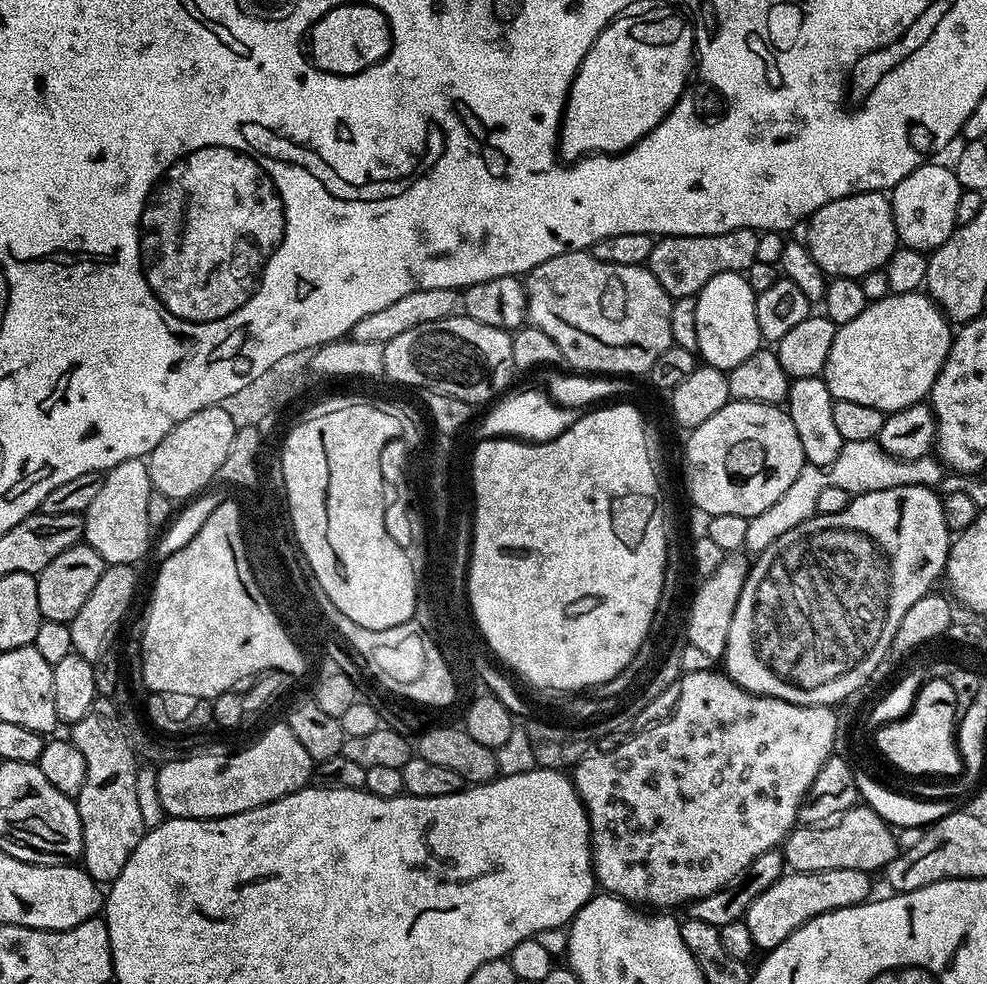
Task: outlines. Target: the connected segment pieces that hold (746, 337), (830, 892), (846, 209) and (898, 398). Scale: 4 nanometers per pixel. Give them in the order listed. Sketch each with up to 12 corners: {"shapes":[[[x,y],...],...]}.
{"shapes":[[[743,274],[696,296],[696,352],[729,373],[762,347]],[[862,870],[789,871],[743,918],[757,949],[865,903]],[[855,192],[807,221],[828,278],[883,268],[898,247],[892,201]],[[923,291],[837,327],[822,379],[879,412],[919,404],[953,325]]]}

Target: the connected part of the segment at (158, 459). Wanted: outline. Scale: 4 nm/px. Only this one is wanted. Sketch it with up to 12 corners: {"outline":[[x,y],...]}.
{"outline":[[218,404],[178,422],[146,457],[153,489],[198,495],[236,431]]}

